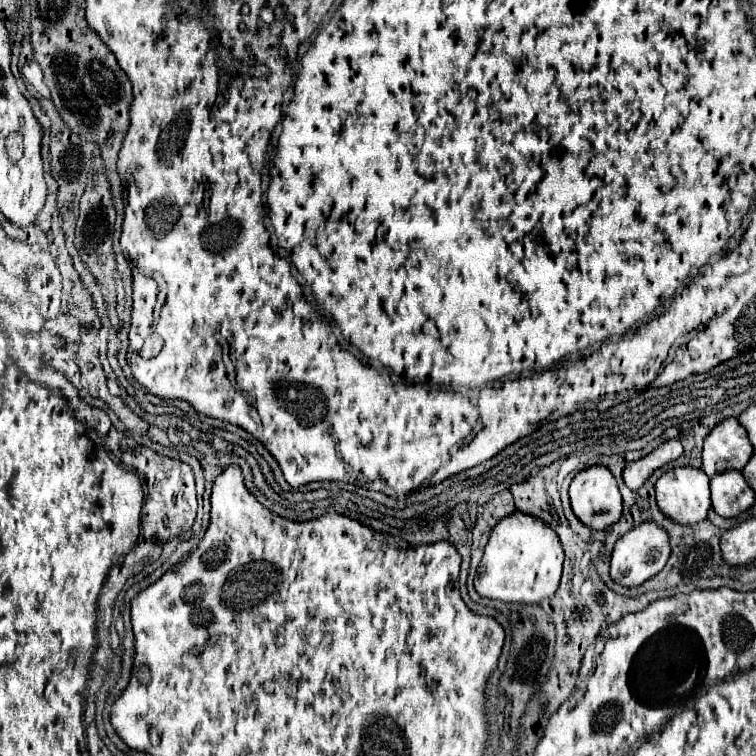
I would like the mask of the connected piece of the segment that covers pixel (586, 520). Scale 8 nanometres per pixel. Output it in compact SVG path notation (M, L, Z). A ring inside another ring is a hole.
M605 466L581 470L569 486L569 498L575 516L591 530L607 530L621 518L621 494Z

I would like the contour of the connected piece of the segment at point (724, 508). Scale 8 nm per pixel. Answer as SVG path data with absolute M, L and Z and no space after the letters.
M727 470L711 478L711 502L719 516L731 518L739 516L755 502L755 492L747 486L741 472Z

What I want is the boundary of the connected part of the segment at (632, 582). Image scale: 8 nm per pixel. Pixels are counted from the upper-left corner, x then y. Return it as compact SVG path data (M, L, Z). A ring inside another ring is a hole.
M653 520L637 524L625 536L621 536L611 554L611 578L625 588L637 588L655 574L659 574L671 556L669 534Z

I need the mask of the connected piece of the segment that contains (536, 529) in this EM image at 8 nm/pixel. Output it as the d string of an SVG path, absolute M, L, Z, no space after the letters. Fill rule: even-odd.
M517 510L515 514L503 518L495 530L491 530L491 538L485 546L475 576L475 590L483 598L517 604L539 604L543 598L553 596L559 588L561 568L563 548L555 530L543 520Z

